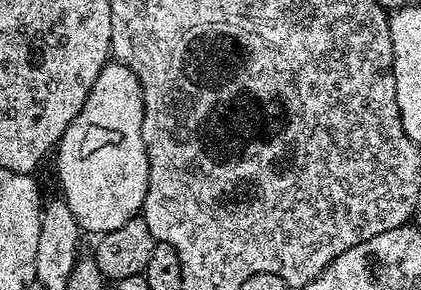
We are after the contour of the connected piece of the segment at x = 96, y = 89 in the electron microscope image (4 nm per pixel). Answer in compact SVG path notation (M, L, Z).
M109 62L93 82L81 114L65 130L58 142L59 184L63 187L62 199L66 200L73 218L77 218L84 233L102 234L125 226L125 222L136 219L142 213L143 199L149 182L149 162L143 141L143 90L139 78L127 64Z

